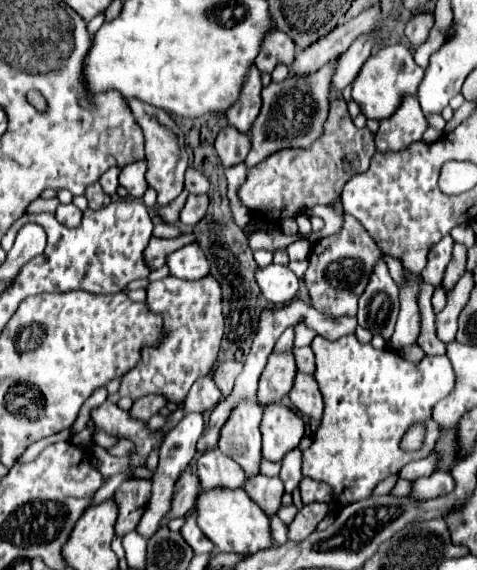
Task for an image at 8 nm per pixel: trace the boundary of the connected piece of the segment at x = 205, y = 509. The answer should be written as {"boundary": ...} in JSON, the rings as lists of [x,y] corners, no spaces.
{"boundary":[[[244,488],[236,490],[204,490],[196,498],[196,514],[200,530],[216,544],[220,552],[238,552],[238,554],[254,554],[256,550],[272,546],[270,538],[270,518],[258,508],[256,502],[244,492]]]}

